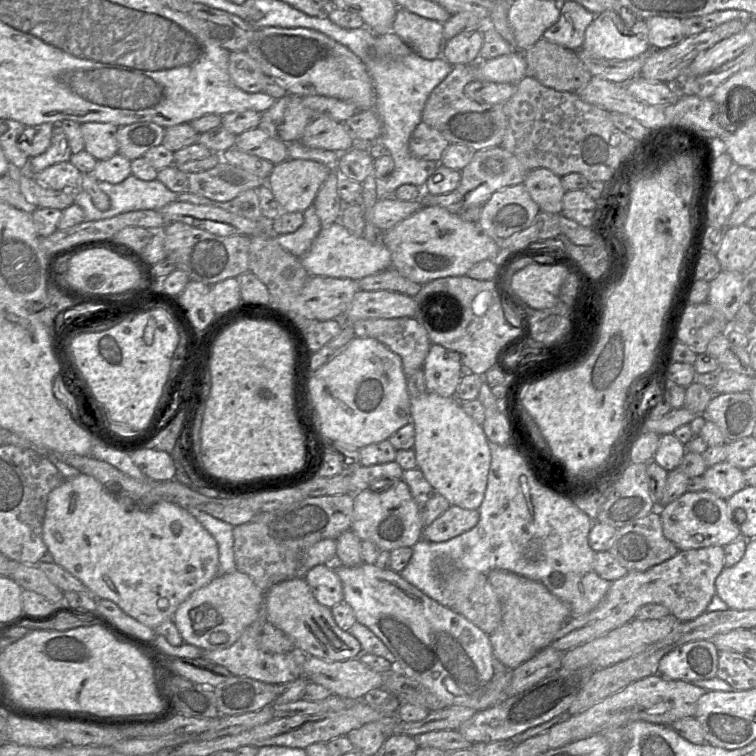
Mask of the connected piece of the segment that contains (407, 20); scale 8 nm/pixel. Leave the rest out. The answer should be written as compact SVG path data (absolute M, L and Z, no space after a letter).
M399 7L392 25L392 32L427 60L442 56L443 31L443 23Z

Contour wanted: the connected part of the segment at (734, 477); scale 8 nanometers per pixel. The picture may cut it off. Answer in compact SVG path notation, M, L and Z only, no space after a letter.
M727 461L707 467L702 475L705 481L705 490L727 500L746 486L743 471Z

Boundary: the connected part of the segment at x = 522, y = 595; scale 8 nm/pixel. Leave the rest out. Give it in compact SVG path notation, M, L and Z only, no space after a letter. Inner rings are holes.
M504 570L490 571L488 580L502 604L501 622L489 639L495 657L513 670L550 645L555 634L572 617L571 608L538 581Z

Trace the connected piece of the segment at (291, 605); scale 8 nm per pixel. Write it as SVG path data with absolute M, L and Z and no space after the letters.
M295 577L273 585L265 592L266 620L286 633L294 642L299 654L326 661L345 661L359 658L360 642L335 622L331 608L320 604L304 577Z

